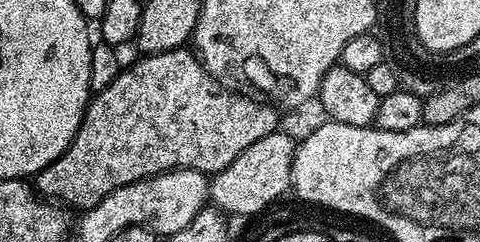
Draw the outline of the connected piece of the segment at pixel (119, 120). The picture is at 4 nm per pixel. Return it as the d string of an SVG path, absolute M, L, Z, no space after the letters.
M190 48L148 53L138 59L140 61L136 65L128 69L126 66L117 79L105 87L105 91L94 94L88 101L75 142L53 164L35 174L33 185L38 196L82 211L101 203L101 199L117 191L117 187L125 187L146 177L156 177L170 169L196 169L214 175L229 167L229 163L233 163L245 147L253 147L257 139L265 139L280 128L281 117L279 113L275 114L277 109L274 104L254 101L251 97L242 97L226 89L223 86L226 84L220 78L212 77Z

